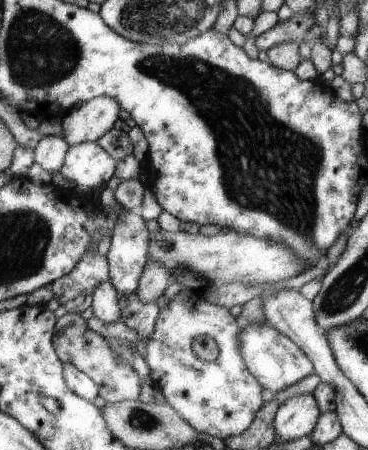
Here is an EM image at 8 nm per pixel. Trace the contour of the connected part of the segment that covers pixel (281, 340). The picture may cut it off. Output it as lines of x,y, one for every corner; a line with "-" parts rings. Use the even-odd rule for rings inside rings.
245,320
239,322
241,324
239,344
241,353
245,358
245,365
260,380
263,388
267,388
273,394
276,394
280,389
298,383
299,380
306,379
307,376
315,372
315,365
311,357
291,338
285,338
284,334
276,327
268,324
252,326
-
245,326
246,328
244,328

